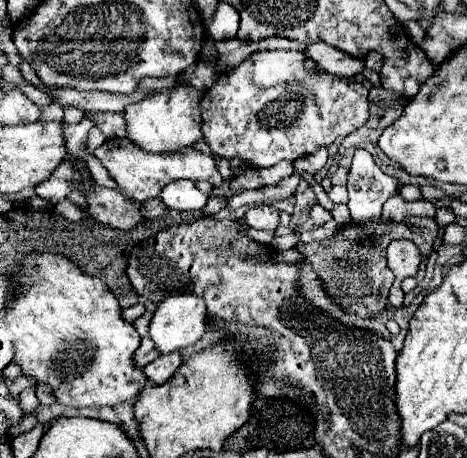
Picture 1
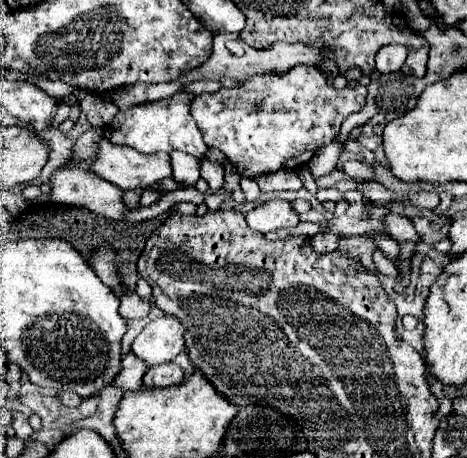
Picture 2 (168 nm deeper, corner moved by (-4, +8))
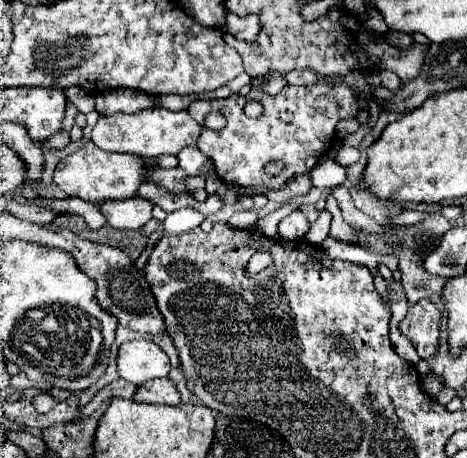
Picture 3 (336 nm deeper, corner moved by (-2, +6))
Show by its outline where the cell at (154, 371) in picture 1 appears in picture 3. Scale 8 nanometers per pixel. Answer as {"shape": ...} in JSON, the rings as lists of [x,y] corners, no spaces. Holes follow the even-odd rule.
{"shape":[[[154,378],[154,380],[146,380],[142,386],[138,386],[134,400],[150,402],[150,404],[178,404],[180,394],[178,394],[176,382],[172,378]]]}

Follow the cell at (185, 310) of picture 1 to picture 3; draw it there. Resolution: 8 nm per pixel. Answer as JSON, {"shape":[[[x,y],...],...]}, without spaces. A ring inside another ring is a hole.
{"shape":[[[132,340],[118,350],[118,374],[120,378],[144,384],[150,378],[162,378],[170,372],[168,354],[152,340]]]}

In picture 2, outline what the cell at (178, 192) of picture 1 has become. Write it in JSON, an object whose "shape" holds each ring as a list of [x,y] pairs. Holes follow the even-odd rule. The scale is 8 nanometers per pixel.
{"shape":[[[170,152],[172,156],[172,166],[174,166],[174,174],[172,178],[180,184],[180,186],[194,186],[200,178],[200,160],[194,156],[188,156],[186,152]]]}

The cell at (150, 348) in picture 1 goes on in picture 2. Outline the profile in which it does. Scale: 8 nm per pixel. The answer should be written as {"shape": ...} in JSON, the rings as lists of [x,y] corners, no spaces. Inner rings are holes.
{"shape":[[[126,354],[126,358],[122,360],[122,370],[118,372],[114,380],[114,386],[124,388],[124,390],[138,390],[142,388],[144,372],[146,372],[146,364],[134,354]]]}

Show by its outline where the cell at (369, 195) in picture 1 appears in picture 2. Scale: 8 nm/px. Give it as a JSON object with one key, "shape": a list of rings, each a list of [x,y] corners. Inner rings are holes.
{"shape":[[[352,160],[344,162],[342,170],[352,180],[370,180],[372,178],[372,168],[366,166],[366,164],[362,164],[362,162],[352,162]]]}

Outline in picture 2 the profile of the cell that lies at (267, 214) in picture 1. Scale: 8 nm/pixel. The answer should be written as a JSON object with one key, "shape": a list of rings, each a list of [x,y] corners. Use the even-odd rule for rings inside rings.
{"shape":[[[268,200],[246,212],[246,222],[252,230],[268,234],[280,228],[292,228],[300,224],[300,218],[288,200]]]}

